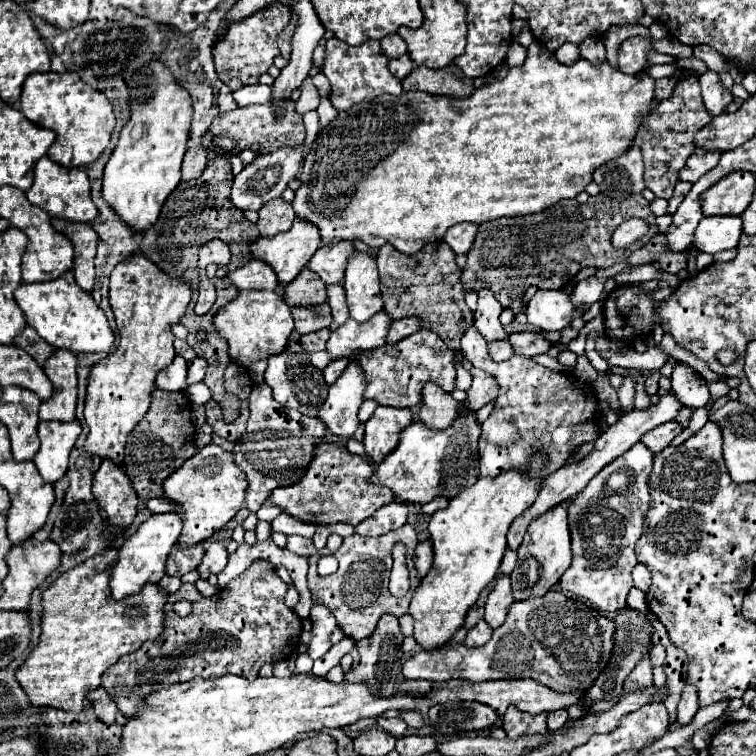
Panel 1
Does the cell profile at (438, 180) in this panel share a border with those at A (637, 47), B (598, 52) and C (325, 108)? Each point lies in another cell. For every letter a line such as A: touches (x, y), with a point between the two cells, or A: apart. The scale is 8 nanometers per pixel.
A: touches (629, 73)
B: touches (590, 62)
C: touches (331, 121)

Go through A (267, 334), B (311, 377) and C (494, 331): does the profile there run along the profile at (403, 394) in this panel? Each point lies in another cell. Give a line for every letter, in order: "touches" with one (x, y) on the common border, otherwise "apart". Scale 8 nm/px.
A: apart
B: apart
C: apart

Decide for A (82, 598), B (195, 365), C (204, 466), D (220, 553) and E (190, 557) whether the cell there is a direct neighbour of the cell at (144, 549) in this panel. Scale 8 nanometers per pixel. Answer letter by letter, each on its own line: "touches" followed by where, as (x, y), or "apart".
A: touches (127, 595)
B: apart
C: touches (181, 527)
D: apart
E: touches (167, 557)

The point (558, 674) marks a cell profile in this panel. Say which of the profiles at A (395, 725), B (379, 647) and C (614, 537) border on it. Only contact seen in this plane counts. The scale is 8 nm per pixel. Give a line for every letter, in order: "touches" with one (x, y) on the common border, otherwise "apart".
A: apart
B: touches (401, 668)
C: touches (578, 599)

